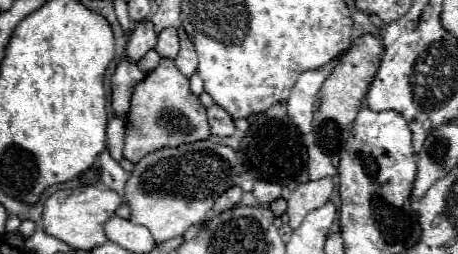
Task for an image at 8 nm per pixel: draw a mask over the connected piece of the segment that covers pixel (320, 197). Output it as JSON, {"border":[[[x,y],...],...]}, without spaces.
{"border":[[[329,177],[297,185],[297,189],[287,199],[289,203],[287,215],[289,215],[291,229],[297,229],[309,211],[325,205],[331,197],[331,191],[333,191],[333,183]]]}

